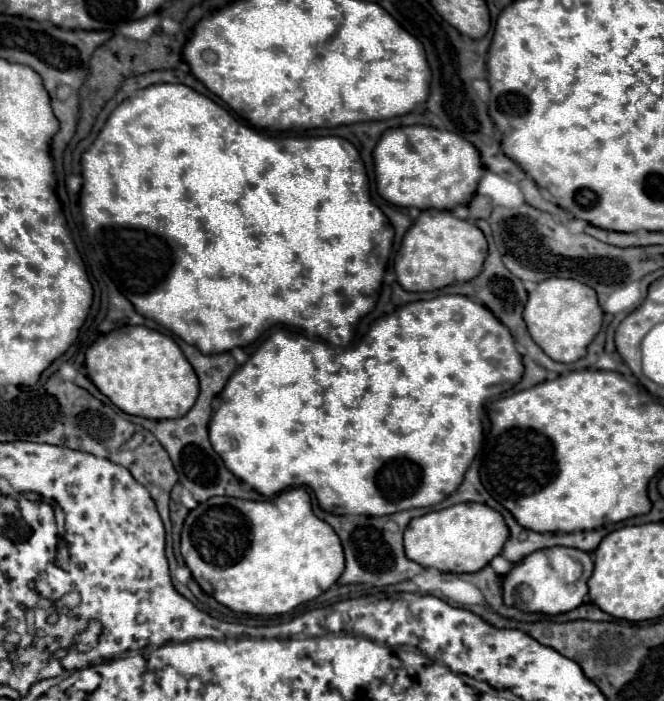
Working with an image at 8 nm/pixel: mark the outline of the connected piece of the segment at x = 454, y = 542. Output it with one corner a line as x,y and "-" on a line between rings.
457,503
411,519
403,533
403,547
405,555
421,567
447,573
475,573
501,553
507,539
509,529
495,509
481,503

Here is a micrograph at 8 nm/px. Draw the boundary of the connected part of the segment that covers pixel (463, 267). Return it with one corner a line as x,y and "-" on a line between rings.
427,209
405,233
393,259
397,281
405,291
435,291
453,283
465,283
477,277
487,257
487,239
471,221
453,217
449,211

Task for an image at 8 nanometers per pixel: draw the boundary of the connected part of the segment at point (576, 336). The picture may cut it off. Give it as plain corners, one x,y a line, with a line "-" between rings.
551,277
537,283
537,289
529,293
523,309
523,319
533,341
559,363
573,363
587,353
587,345
599,333
603,323
603,311
597,303
597,295
591,287
575,279

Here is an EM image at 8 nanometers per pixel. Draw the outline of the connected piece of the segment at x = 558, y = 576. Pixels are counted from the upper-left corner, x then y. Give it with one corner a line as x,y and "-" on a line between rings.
551,547
535,551
521,561
517,561
501,581
503,587
503,603
525,613
543,613
543,615
559,615
567,613
583,603
587,595
587,581
593,571
591,553
571,547

